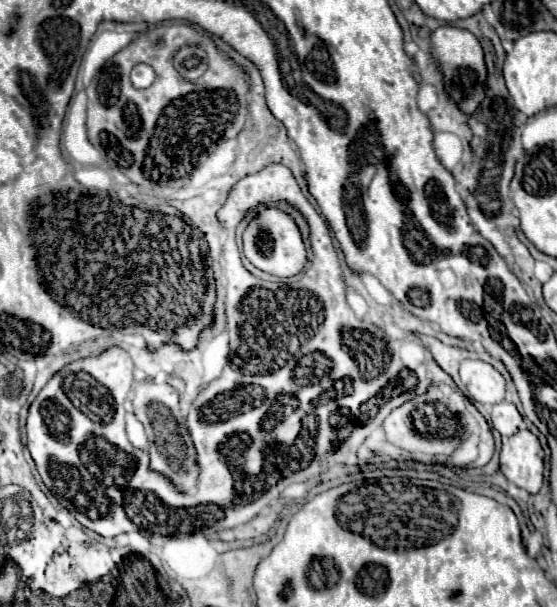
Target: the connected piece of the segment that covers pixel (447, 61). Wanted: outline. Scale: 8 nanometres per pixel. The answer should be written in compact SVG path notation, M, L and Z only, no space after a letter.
M445 25L445 27L439 27L431 35L431 43L433 43L433 51L437 53L437 61L441 63L443 75L445 75L447 93L459 103L459 107L463 107L463 111L467 113L475 111L475 107L483 101L485 77L487 77L485 63L483 63L483 49L479 41L469 31Z

